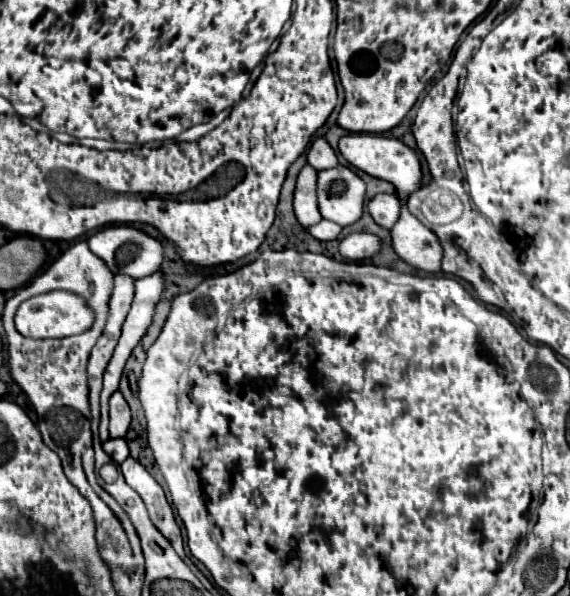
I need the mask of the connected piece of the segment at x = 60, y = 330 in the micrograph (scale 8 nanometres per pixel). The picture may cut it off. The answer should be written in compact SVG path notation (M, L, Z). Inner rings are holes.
M52 290L46 294L38 294L28 298L16 312L16 330L28 338L66 338L72 334L86 332L94 324L94 310L90 304L68 290Z

